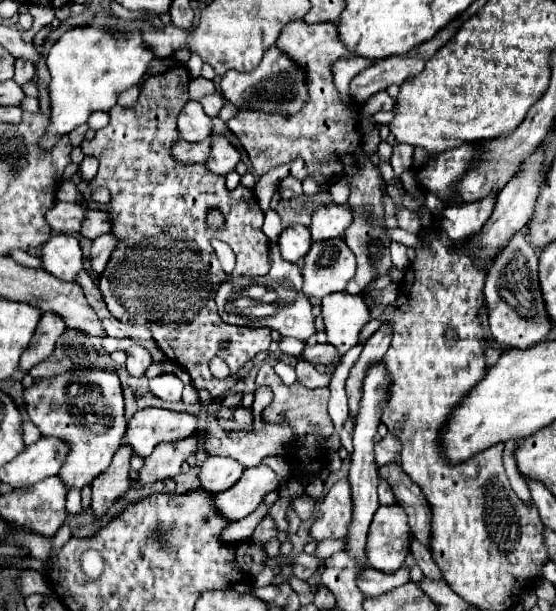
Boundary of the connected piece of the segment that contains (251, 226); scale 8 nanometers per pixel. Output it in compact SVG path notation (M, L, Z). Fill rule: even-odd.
M175 65L167 69L165 73L157 73L147 79L145 87L141 89L141 95L133 107L119 107L115 105L109 111L109 125L99 129L91 141L83 141L81 149L85 155L93 155L99 159L99 173L97 177L89 183L87 191L83 193L85 203L89 209L97 209L97 203L93 201L93 191L97 187L107 187L111 191L111 201L103 205L105 211L111 213L113 221L113 231L119 239L119 245L109 259L109 265L101 273L99 289L103 293L103 299L107 303L107 309L111 311L113 317L117 317L125 325L141 325L147 327L153 333L155 343L159 349L171 359L175 365L189 369L189 373L195 375L193 385L197 391L205 389L211 393L215 399L223 399L229 389L237 385L237 371L253 359L259 351L269 349L271 345L271 329L269 327L237 327L223 323L213 295L217 295L217 289L223 281L235 279L235 277L263 277L269 273L269 237L261 231L263 227L263 211L253 195L253 191L245 189L243 185L235 189L225 187L225 177L211 173L205 169L207 165L199 163L179 163L173 157L173 145L179 139L179 129L177 129L177 115L189 101L189 81L191 75L185 65ZM209 207L219 207L225 215L225 227L221 231L211 231L205 225L205 215ZM211 239L225 241L231 245L231 249L237 255L237 265L233 273L225 273L217 261L215 249L211 245ZM227 343L225 349L221 345ZM211 357L221 357L229 369L231 375L227 379L217 379L207 377L205 365Z

